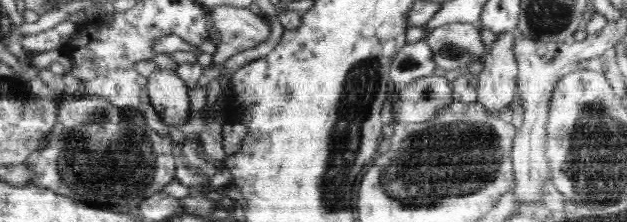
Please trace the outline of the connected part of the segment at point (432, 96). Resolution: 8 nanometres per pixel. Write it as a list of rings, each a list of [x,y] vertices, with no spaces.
[[[429,75],[396,89],[396,121],[425,123],[434,119],[453,102],[451,84],[445,77]]]

